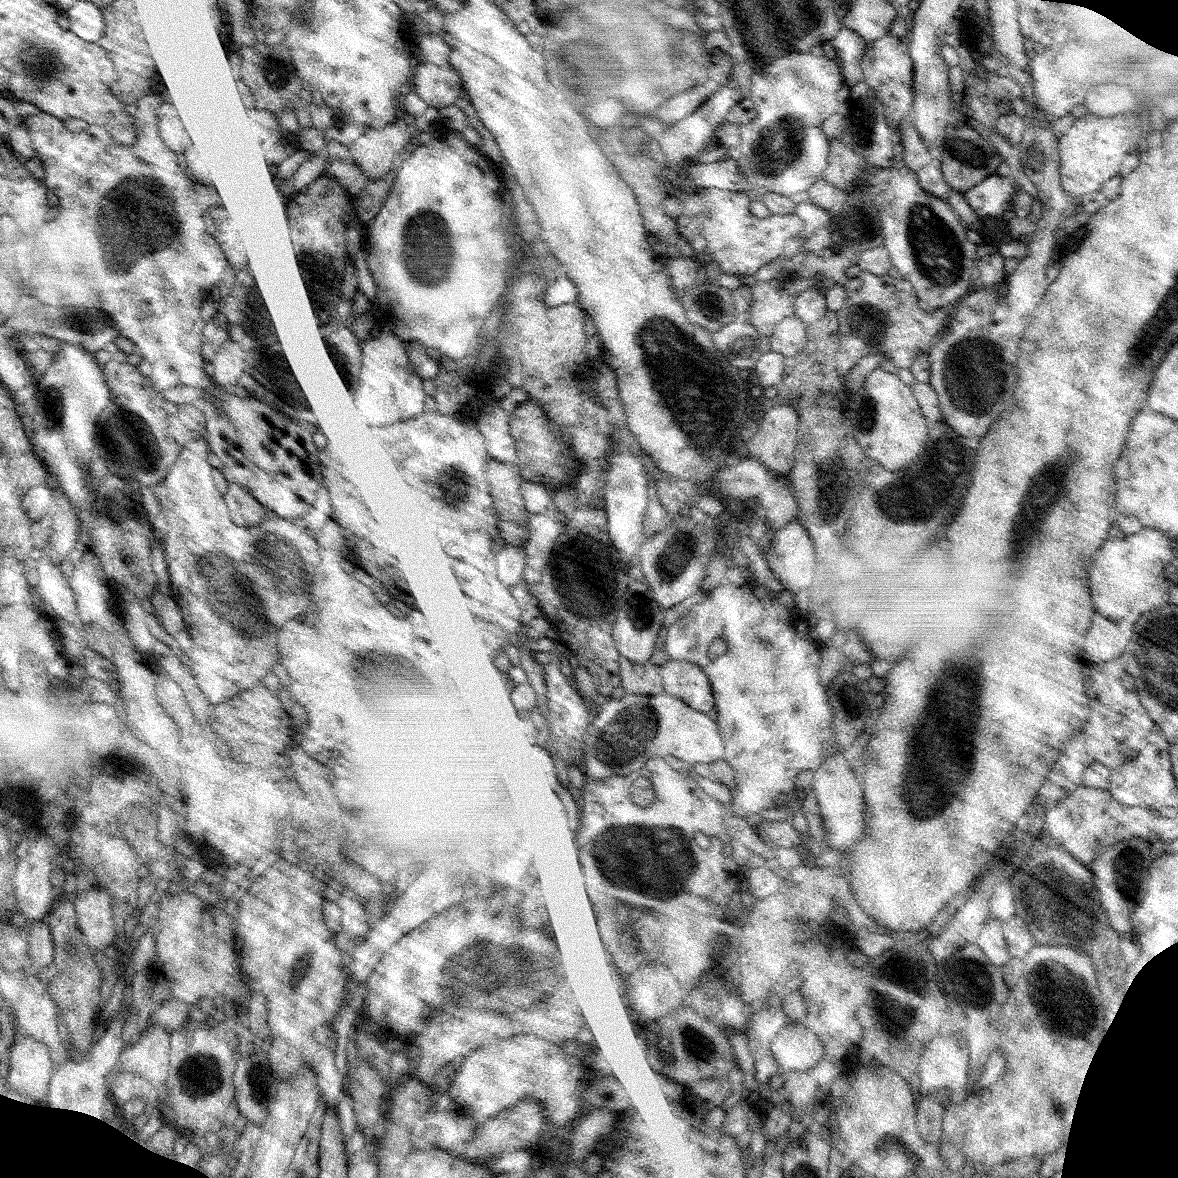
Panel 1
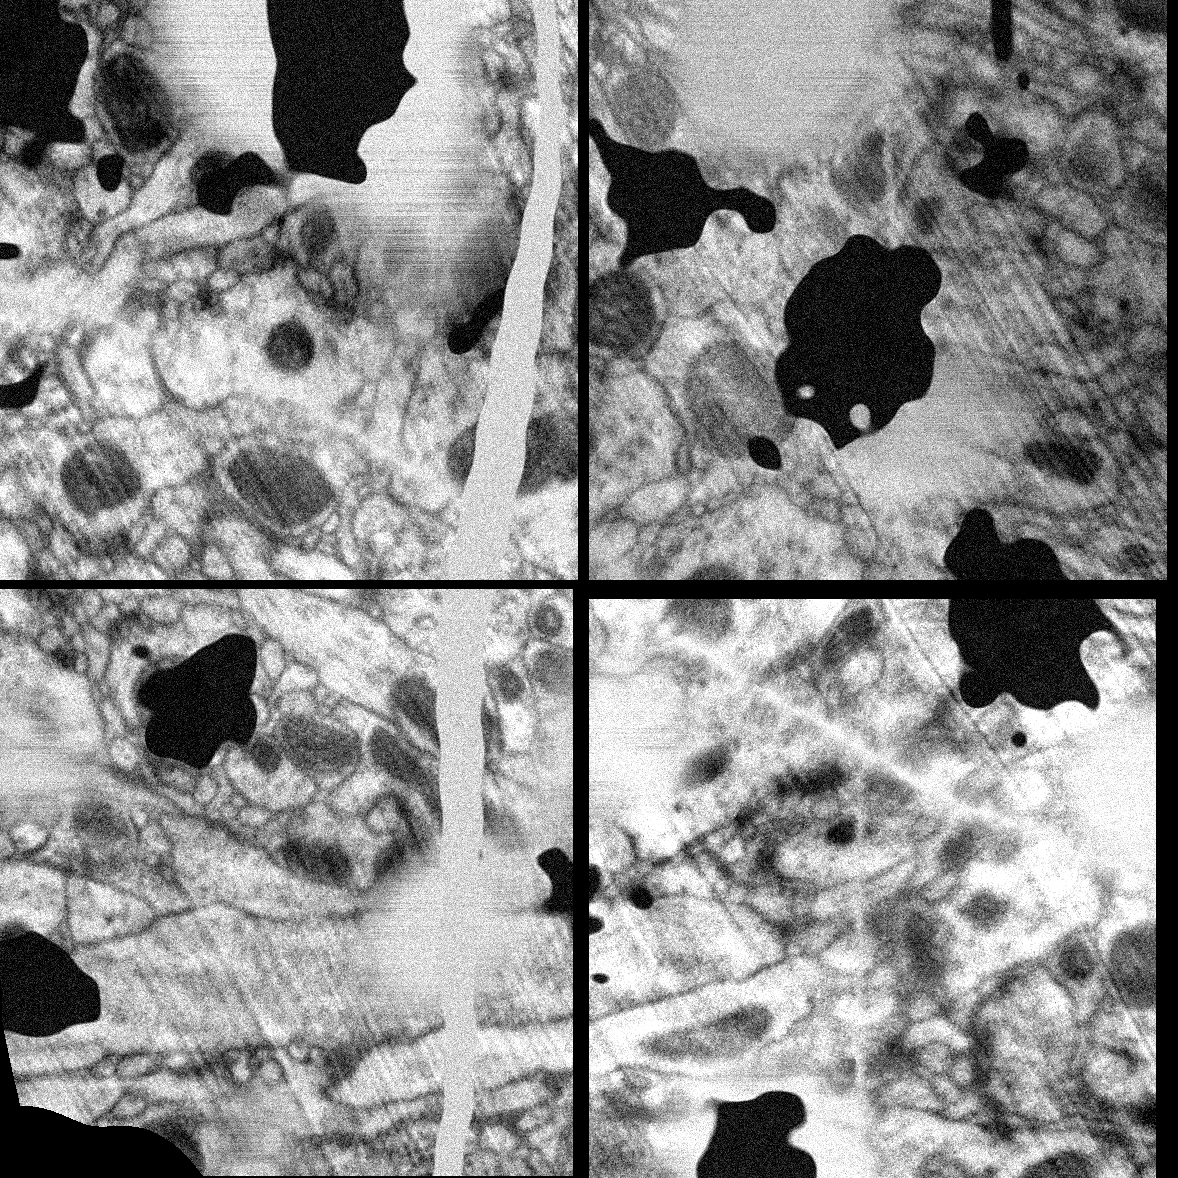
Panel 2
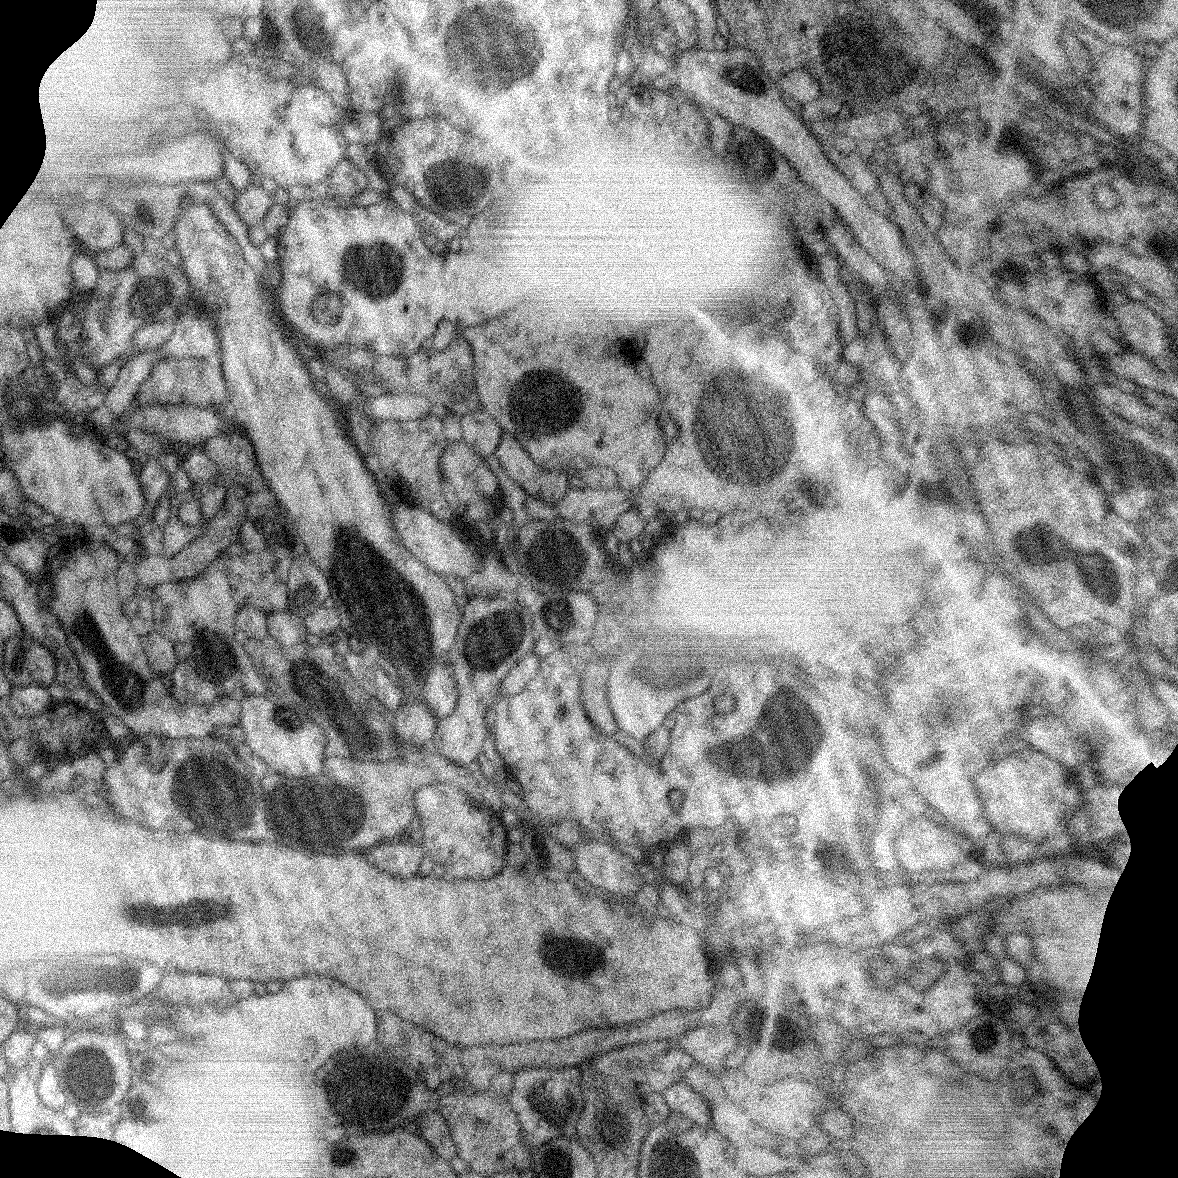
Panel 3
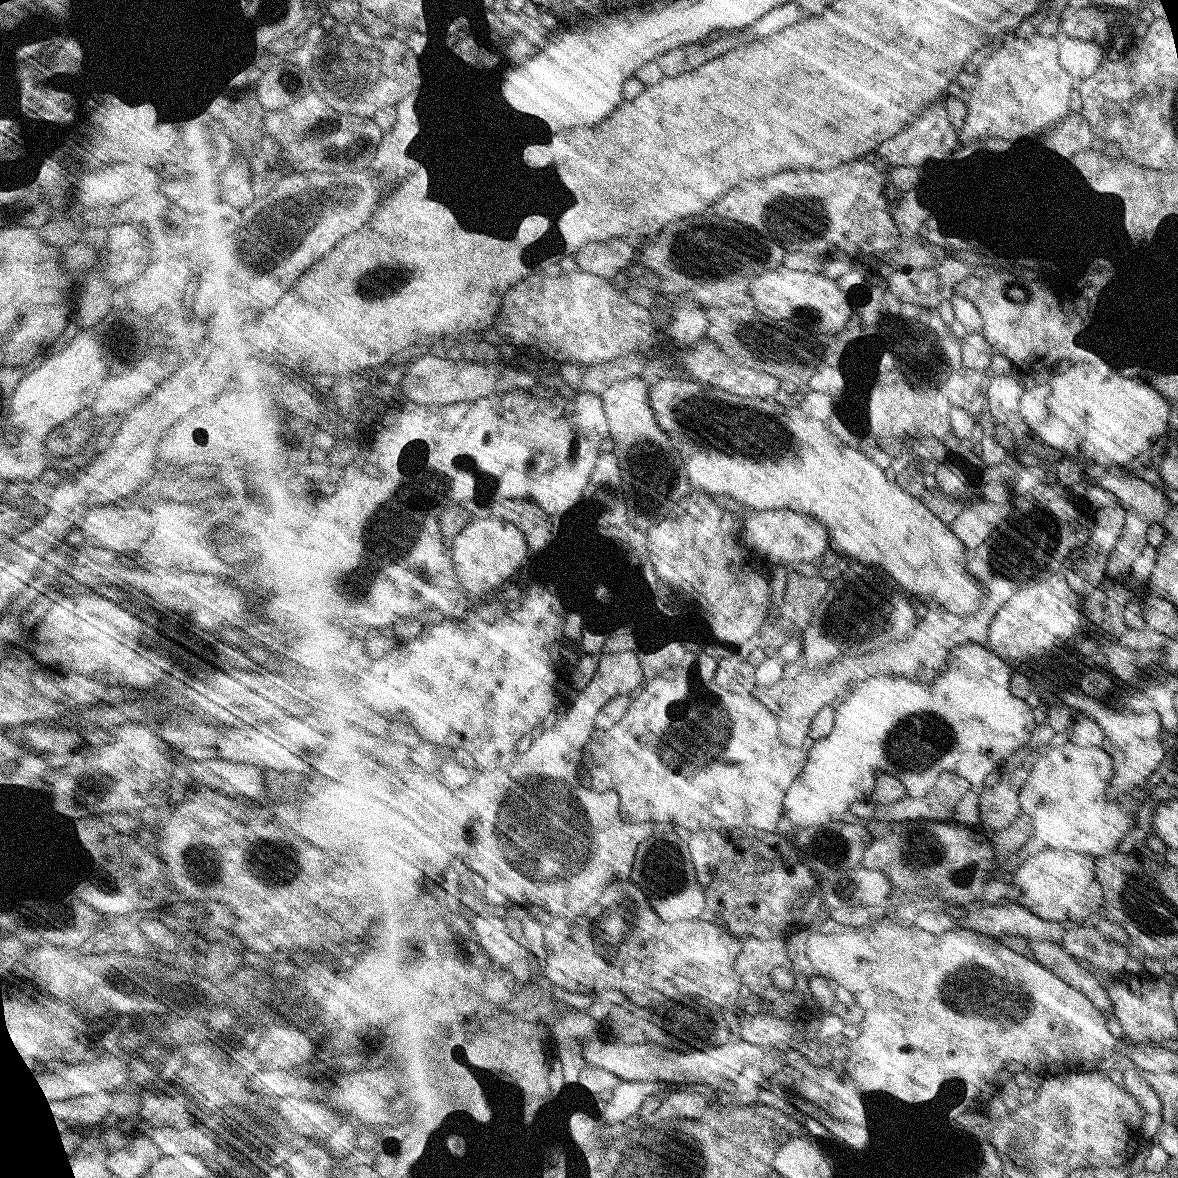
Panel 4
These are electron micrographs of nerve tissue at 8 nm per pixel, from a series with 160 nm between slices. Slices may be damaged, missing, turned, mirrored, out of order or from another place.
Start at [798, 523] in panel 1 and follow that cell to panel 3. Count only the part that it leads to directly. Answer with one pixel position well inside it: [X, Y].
[493, 634]

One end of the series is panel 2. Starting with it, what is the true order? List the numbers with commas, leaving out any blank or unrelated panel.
2, 4, 3, 1

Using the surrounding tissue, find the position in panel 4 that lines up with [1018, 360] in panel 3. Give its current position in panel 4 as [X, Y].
[391, 1027]

